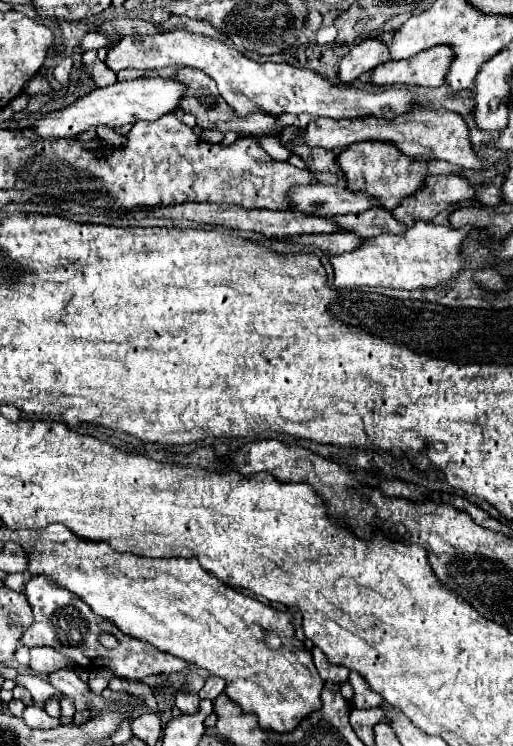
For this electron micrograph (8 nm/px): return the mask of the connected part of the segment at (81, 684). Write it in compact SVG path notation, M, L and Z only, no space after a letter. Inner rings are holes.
M59 670L47 676L47 680L65 696L71 696L75 700L75 707L78 712L86 709L83 698L89 694L89 684L81 680L73 670Z

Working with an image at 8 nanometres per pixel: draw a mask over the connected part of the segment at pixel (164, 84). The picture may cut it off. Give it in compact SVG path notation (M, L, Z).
M137 78L137 80L127 80L127 82L115 82L113 86L105 88L95 88L87 96L81 96L73 104L51 112L45 118L39 118L31 128L35 134L43 140L73 140L87 132L91 126L109 126L109 128L119 128L125 124L135 124L139 120L159 120L161 116L175 112L179 100L183 98L183 84L171 80L171 78Z

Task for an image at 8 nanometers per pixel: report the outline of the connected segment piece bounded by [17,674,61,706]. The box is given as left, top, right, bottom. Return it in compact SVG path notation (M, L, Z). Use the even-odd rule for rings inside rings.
M21 674L21 676L17 676L17 678L19 678L19 684L25 686L25 688L31 692L33 702L35 702L37 706L43 706L45 700L49 700L49 698L53 698L53 696L55 696L57 700L61 700L61 694L59 694L49 682L45 682L43 678L33 676L33 674Z

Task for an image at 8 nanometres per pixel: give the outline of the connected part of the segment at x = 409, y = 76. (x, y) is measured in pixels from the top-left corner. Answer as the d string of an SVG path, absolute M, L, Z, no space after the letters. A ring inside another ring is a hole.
M443 46L429 48L427 52L419 52L419 56L381 64L379 68L373 70L369 80L375 86L407 84L407 86L435 88L443 86L447 64L451 64L451 48Z

